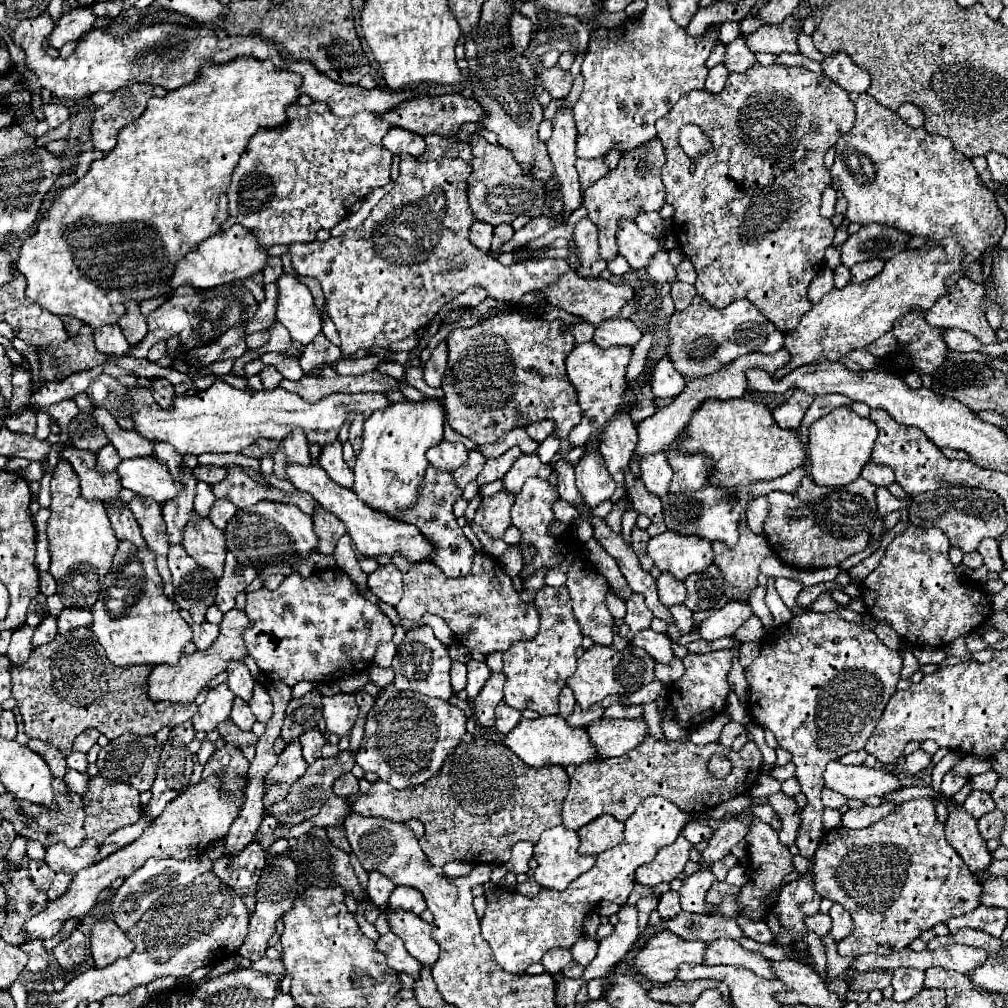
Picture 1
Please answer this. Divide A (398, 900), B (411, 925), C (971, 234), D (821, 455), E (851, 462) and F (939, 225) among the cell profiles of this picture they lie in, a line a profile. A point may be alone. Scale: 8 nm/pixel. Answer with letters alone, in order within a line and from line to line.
A
B
C F
D E

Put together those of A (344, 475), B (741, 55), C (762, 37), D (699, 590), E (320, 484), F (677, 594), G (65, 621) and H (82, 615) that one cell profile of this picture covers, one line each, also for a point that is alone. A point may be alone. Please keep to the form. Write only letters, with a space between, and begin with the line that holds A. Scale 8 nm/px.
A
B
C
D
E
F
G H

